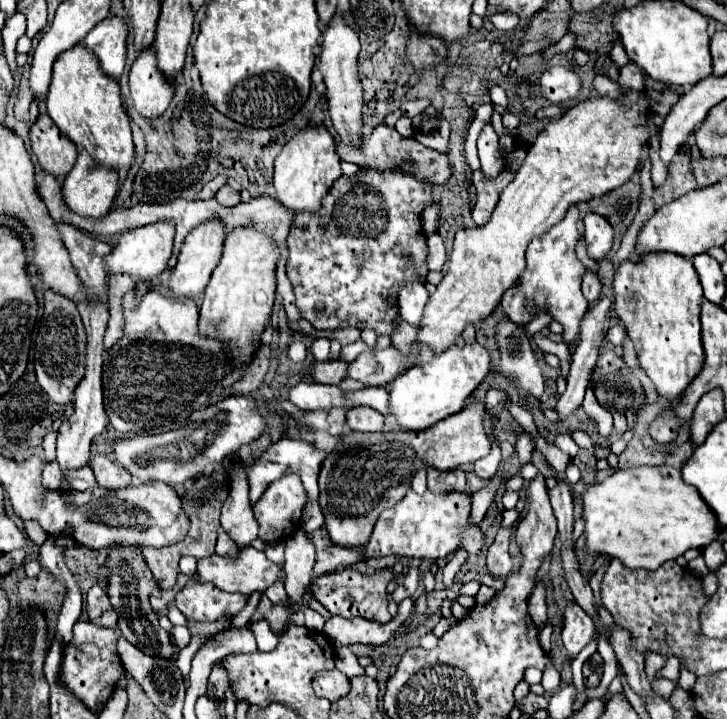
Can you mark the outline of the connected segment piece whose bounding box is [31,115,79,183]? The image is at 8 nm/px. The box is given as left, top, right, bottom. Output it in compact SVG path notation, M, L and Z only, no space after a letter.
M39 115L31 127L31 149L41 165L41 169L53 175L59 183L67 177L77 161L77 149L59 133L57 125L49 115Z

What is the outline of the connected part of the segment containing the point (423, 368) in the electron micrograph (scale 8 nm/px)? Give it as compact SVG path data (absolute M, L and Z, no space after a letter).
M473 343L459 349L453 345L447 353L439 357L427 357L427 361L419 361L415 369L407 369L403 377L397 377L389 389L389 415L387 423L393 431L423 431L449 417L451 413L459 413L465 401L473 393L473 389L483 381L489 371L489 355L487 351Z

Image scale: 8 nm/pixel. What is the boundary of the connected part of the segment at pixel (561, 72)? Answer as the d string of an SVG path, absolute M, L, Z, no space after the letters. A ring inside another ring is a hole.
M549 65L539 79L539 87L549 103L559 105L563 101L573 101L579 95L581 75L573 67Z

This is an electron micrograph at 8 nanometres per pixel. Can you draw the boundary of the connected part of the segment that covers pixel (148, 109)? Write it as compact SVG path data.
M147 49L147 53L139 53L129 71L129 89L133 107L145 119L159 117L171 103L175 89L159 77L159 69L155 69L155 53Z

